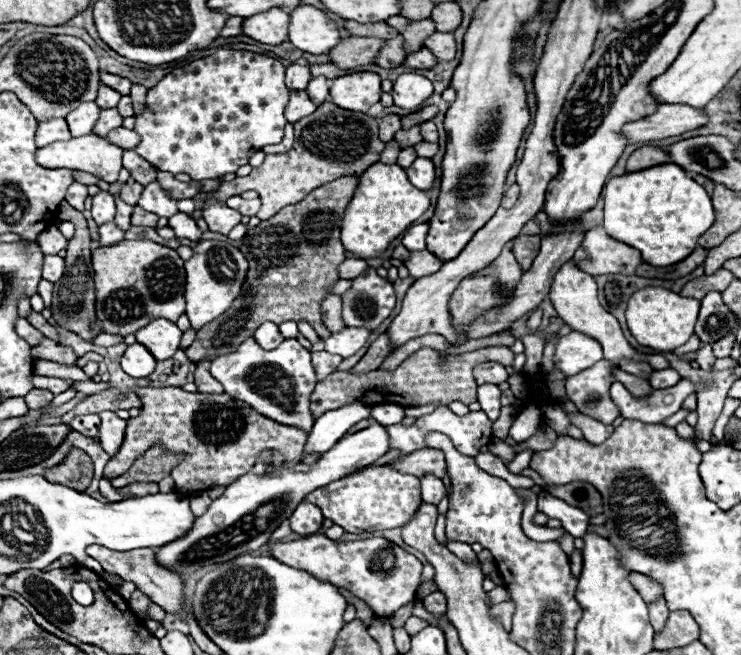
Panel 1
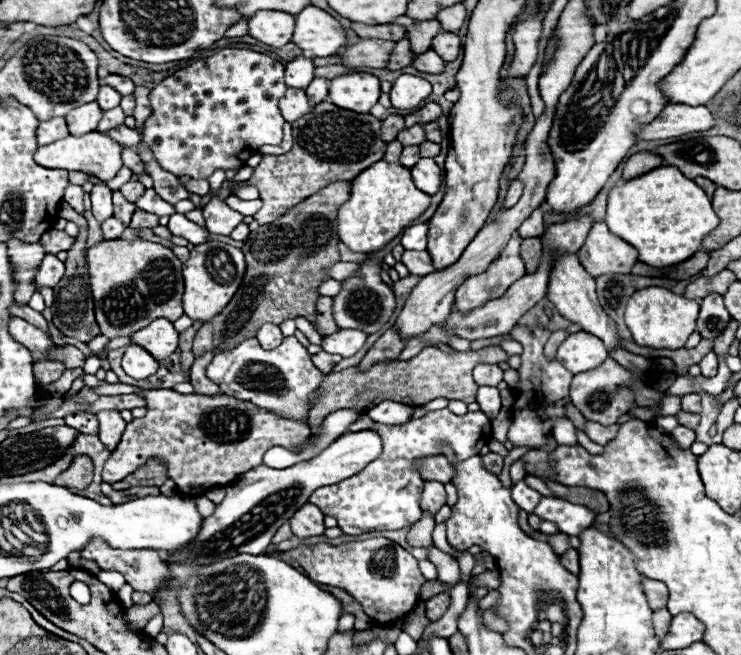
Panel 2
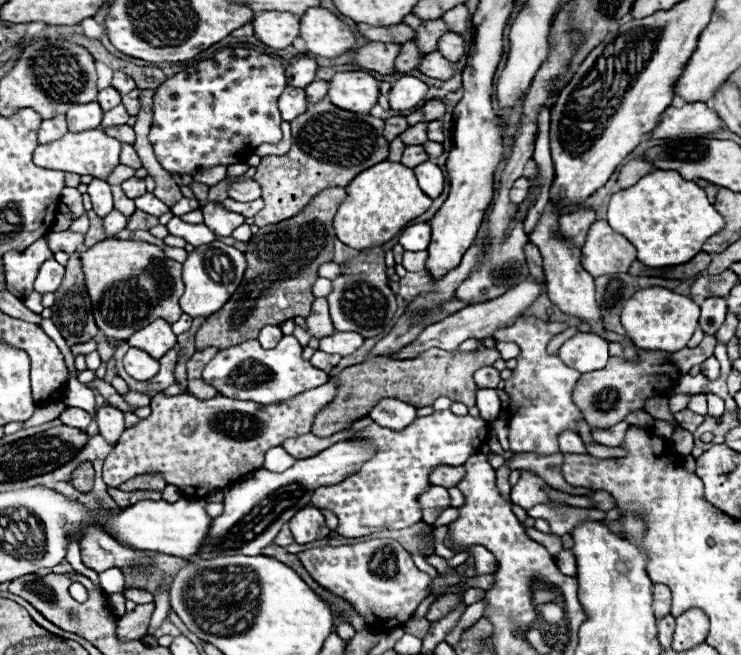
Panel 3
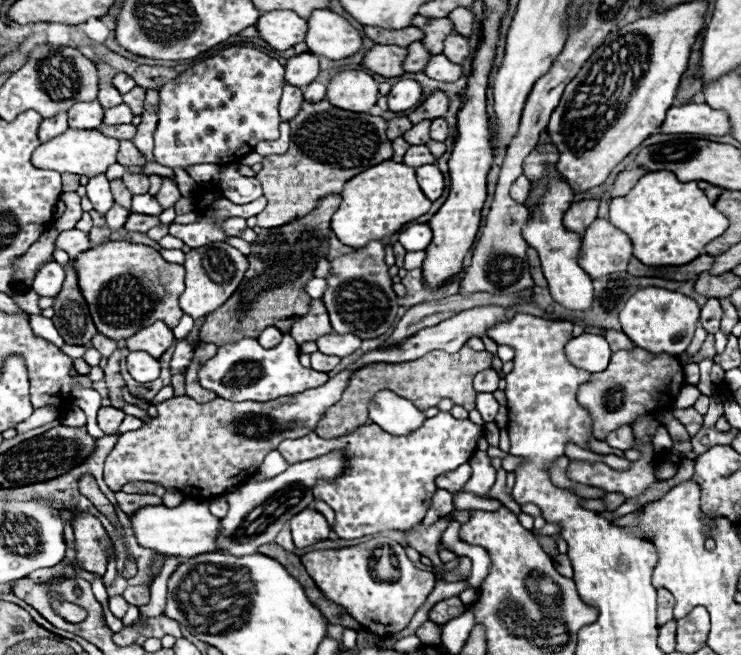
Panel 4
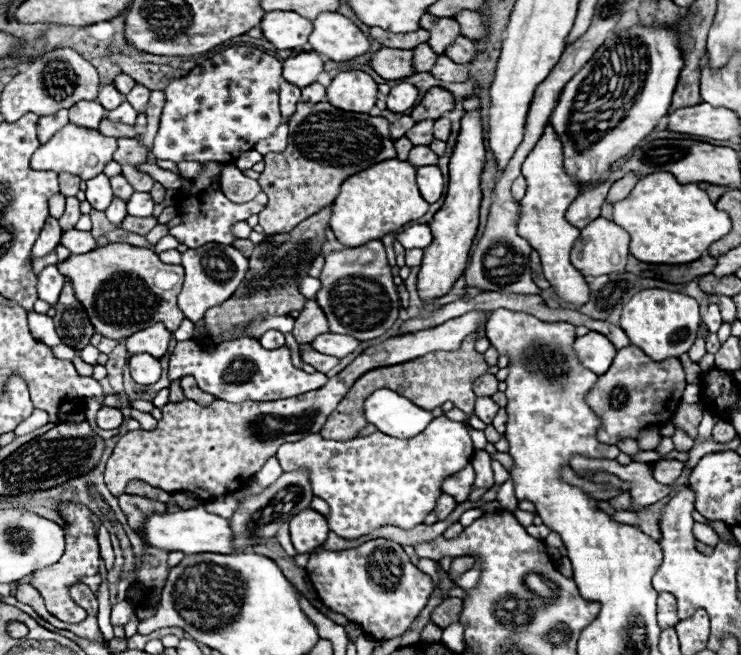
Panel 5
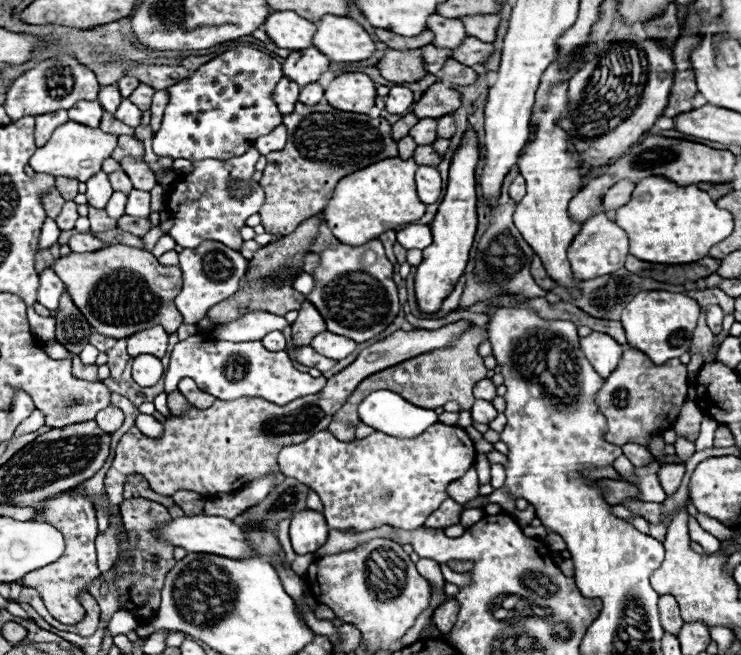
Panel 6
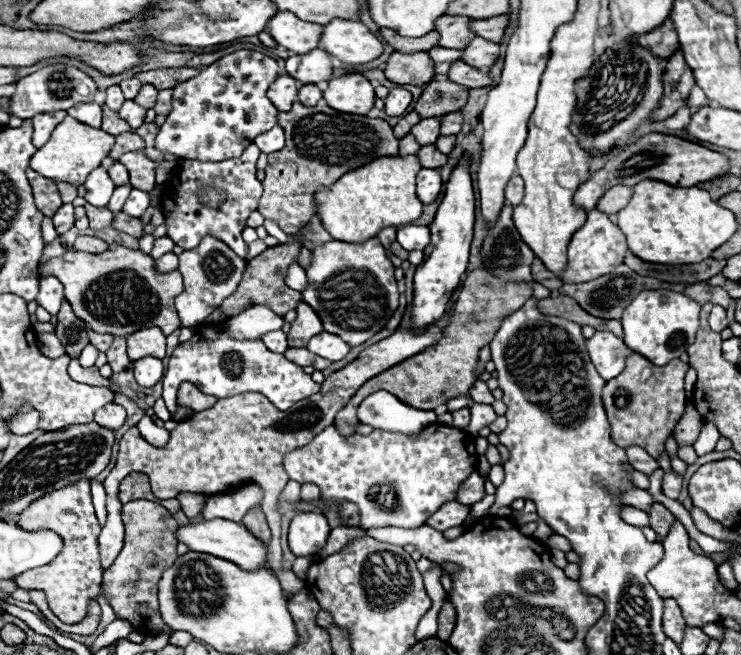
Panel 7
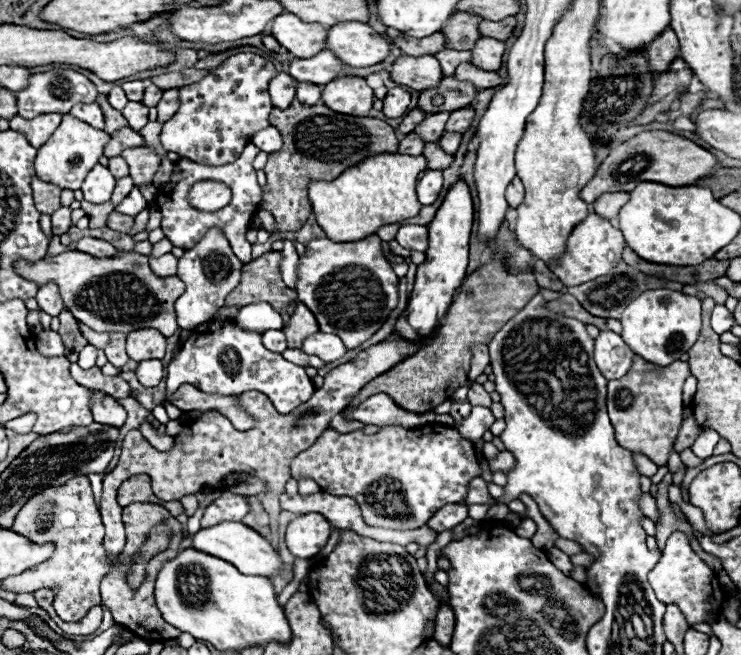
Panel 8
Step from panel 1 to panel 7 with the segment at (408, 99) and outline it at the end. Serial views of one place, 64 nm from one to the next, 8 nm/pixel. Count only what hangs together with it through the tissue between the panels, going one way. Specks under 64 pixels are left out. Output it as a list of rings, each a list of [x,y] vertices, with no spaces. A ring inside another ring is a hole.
[[[394,88],[384,98],[384,102],[386,102],[384,112],[388,116],[402,116],[406,112],[406,108],[410,106],[410,102],[412,102],[412,94],[408,90],[404,90],[404,88]]]

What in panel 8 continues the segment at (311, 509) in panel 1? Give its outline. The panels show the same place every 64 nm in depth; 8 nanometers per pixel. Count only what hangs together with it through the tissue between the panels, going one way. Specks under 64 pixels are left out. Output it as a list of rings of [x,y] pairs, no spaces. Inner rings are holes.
[[[304,514],[290,522],[286,530],[286,544],[296,558],[308,560],[326,546],[330,534],[332,526],[328,520],[324,520],[324,516]]]

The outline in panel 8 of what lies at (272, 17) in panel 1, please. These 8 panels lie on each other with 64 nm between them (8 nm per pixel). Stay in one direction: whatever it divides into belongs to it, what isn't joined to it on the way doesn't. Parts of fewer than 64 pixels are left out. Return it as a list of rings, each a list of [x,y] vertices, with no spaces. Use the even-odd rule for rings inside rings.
[[[284,12],[282,16],[276,16],[272,22],[272,36],[296,58],[308,58],[316,56],[316,52],[324,50],[324,40],[328,28],[322,24],[310,24],[302,22],[296,14]]]

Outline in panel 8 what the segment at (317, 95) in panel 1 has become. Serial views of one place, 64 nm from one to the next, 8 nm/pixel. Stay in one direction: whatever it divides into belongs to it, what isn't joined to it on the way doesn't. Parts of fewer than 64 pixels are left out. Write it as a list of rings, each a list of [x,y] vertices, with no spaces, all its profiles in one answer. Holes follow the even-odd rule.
[[[298,84],[296,98],[306,106],[314,106],[320,100],[320,92],[322,92],[322,88],[316,84]]]

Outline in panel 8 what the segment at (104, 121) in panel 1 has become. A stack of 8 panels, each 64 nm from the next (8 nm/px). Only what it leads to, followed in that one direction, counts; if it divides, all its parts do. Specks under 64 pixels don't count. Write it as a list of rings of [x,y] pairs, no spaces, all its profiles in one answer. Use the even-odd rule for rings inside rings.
[[[128,102],[126,108],[122,110],[122,114],[128,120],[128,126],[136,128],[136,132],[142,130],[148,122],[148,106],[144,106],[140,102]]]

